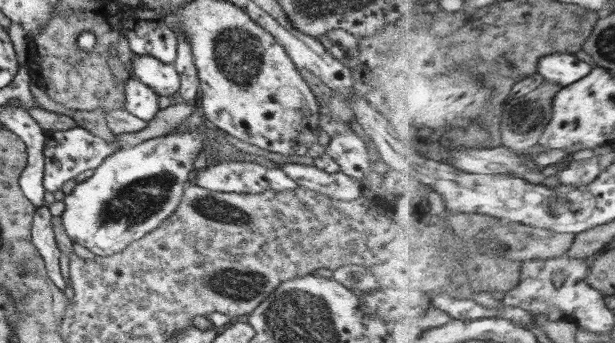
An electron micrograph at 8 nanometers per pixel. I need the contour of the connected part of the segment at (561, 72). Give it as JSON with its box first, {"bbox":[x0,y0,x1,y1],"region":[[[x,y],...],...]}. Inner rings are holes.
{"bbox":[539,52,596,86],"region":[[[563,52],[543,57],[539,63],[539,72],[548,81],[569,86],[588,77],[596,67],[578,59],[576,54]]]}

